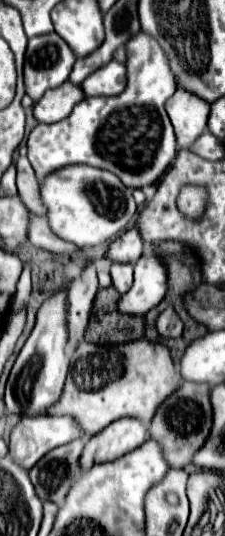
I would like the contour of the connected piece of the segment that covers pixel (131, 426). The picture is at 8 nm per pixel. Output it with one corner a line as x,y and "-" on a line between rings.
122,417
110,423
106,429
96,433
84,447
82,453
82,469
92,467
94,463
106,463
122,457
130,449
140,447
150,439
148,427
136,417

